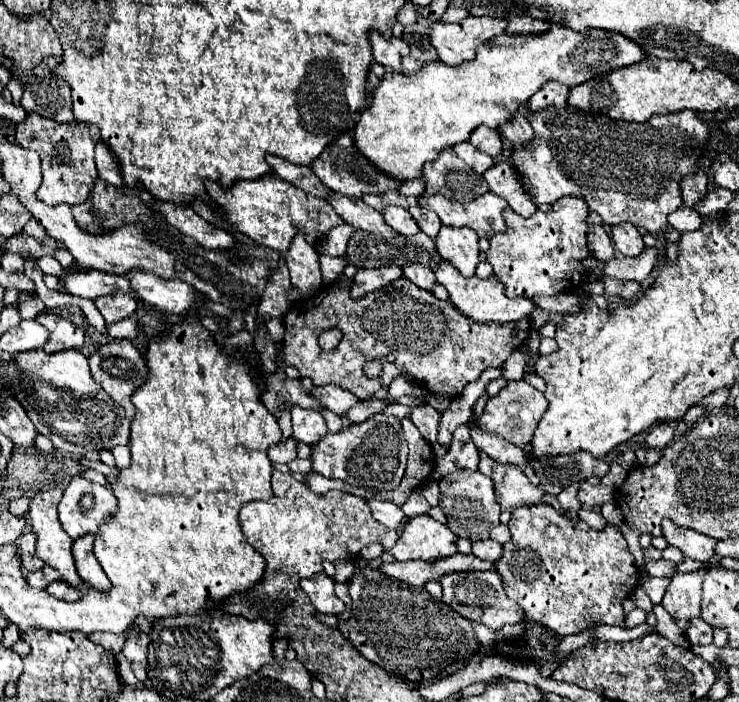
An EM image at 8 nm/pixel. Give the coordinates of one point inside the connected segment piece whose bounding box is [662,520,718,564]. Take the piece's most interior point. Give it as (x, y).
(693, 544)

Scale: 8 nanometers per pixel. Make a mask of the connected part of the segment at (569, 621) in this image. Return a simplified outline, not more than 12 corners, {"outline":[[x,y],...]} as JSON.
{"outline":[[514,510],[496,566],[560,636],[626,628],[640,572],[620,528]]}

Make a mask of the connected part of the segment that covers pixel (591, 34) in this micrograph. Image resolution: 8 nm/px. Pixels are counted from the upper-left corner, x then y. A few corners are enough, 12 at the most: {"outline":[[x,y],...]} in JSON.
{"outline":[[500,34],[474,60],[386,72],[354,142],[412,180],[550,80],[646,60],[628,36]]}

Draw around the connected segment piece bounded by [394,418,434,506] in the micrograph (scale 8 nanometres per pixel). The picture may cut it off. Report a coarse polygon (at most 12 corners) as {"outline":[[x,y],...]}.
{"outline":[[410,418],[402,420],[410,448],[406,474],[394,488],[402,506],[412,488],[434,468],[432,446]]}

